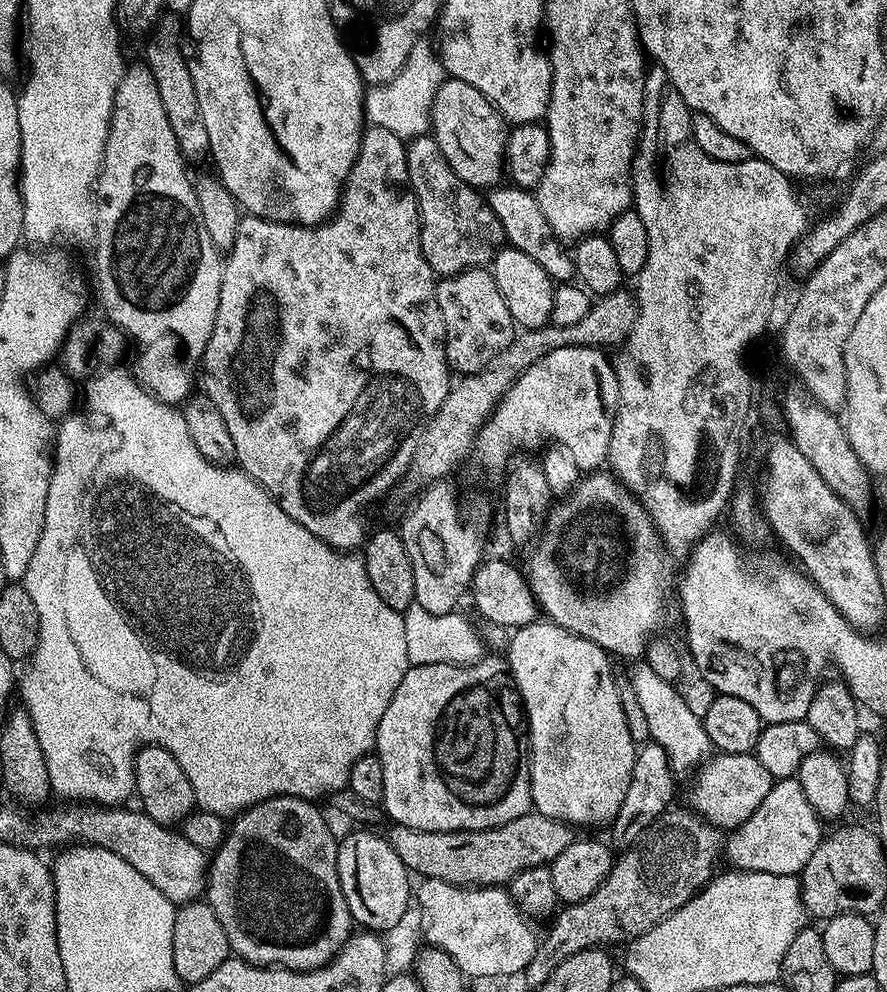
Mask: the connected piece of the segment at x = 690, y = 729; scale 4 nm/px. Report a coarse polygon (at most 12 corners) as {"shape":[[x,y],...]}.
{"shape":[[644,660],[628,682],[673,773],[713,751],[703,719]]}

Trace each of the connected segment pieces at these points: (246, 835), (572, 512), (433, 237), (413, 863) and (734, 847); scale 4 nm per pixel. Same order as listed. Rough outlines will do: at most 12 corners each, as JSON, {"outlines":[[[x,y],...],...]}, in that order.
{"outlines":[[[271,796],[231,821],[206,903],[249,964],[307,970],[353,933],[337,837]],[[611,471],[557,499],[522,571],[613,657],[660,632],[666,552]],[[433,136],[407,141],[420,245],[437,277],[491,265],[487,199]],[[535,810],[496,828],[392,822],[409,873],[504,886],[551,865],[574,828]],[[780,778],[722,856],[799,877],[826,835],[796,778]]]}

